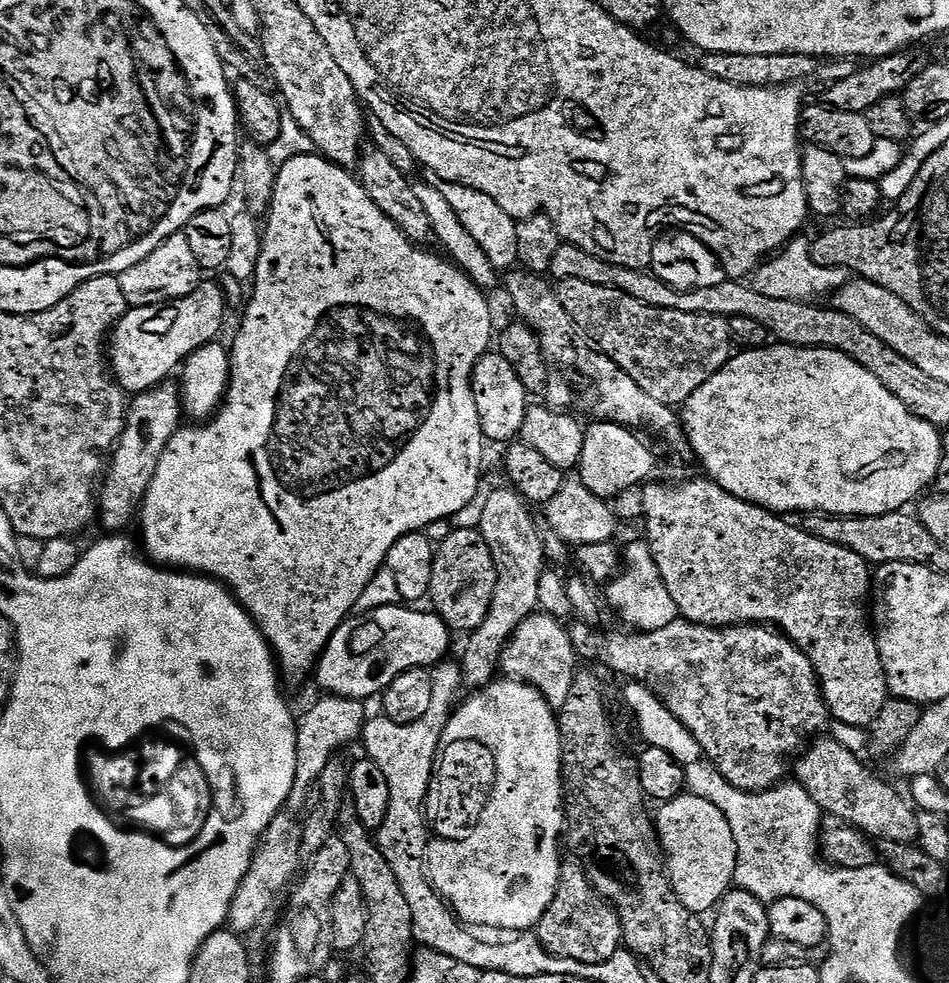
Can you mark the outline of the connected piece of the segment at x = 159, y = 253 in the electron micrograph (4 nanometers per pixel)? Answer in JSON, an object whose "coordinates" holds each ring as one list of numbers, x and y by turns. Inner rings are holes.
{"coordinates":[[181,230,154,246,154,250,150,250,150,254,142,258,142,262,130,266,130,270,120,273,119,277,122,294,126,297,129,308,141,308,186,298,186,294,190,294,202,282,202,270,194,259,190,241]]}

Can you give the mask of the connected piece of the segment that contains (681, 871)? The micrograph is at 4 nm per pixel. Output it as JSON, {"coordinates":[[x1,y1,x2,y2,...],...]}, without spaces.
{"coordinates":[[681,794,663,805,660,813,655,813,654,827,666,861,668,879,672,881,672,891,692,912,711,913,720,900,733,887,736,879,736,843,730,822,706,798]]}

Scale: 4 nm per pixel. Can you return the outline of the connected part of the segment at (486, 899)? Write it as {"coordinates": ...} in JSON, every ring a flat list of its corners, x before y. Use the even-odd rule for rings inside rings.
{"coordinates":[[500,678,469,696,472,697,464,705,461,703,448,719,448,725,440,739,440,754,436,758,432,781,428,787,426,819,432,835,428,842,426,861,428,879,465,925,476,930,497,928,500,932,508,932,504,934,528,934,539,925,548,907,554,902,560,880,560,848,562,852,562,837,566,832,564,780,560,776,560,726,553,709,549,708,542,694,520,680]]}

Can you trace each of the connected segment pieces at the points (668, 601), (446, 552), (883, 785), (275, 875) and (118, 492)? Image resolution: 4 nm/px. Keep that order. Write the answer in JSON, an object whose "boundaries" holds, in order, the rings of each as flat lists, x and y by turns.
{"boundaries":[[[632,542,623,549,623,568,607,585,608,604,629,624,629,629,642,632,662,630,662,626,670,626,678,618,674,598,670,598,670,590,666,590,666,582,662,582,662,574,658,574,658,566,650,546,646,542]],[[456,528,444,541,435,545,433,569,431,571,427,599,432,600,431,611,446,622,456,634,471,634,490,614,490,602,494,598,496,567,486,546,486,538,474,528]],[[813,739,799,753,798,759,800,761,794,764,795,783,801,784,806,790,806,794,810,794,810,798,814,798,814,802,820,807,821,813,834,818,842,818,842,822,850,822,850,826,862,830,873,841,885,840,886,842,912,844,918,834,918,822,913,805,905,797,904,801,886,781,879,780,846,745,839,744,836,740,824,739]],[[281,814,272,819,270,826,266,826,252,851,250,866,228,907,227,931,237,934,253,932,258,922,262,922,262,918,273,911,272,903,279,898,280,891,284,887,287,889,297,879,302,868,299,850,303,842,303,827,301,821,296,820,295,815]],[[172,382,141,392,133,400,136,401,127,405,124,428,116,439,98,488,98,520,100,516,100,524,105,528,103,531,108,534,124,530,120,528,126,527,131,520,133,523,170,438,182,427,182,392]]]}

